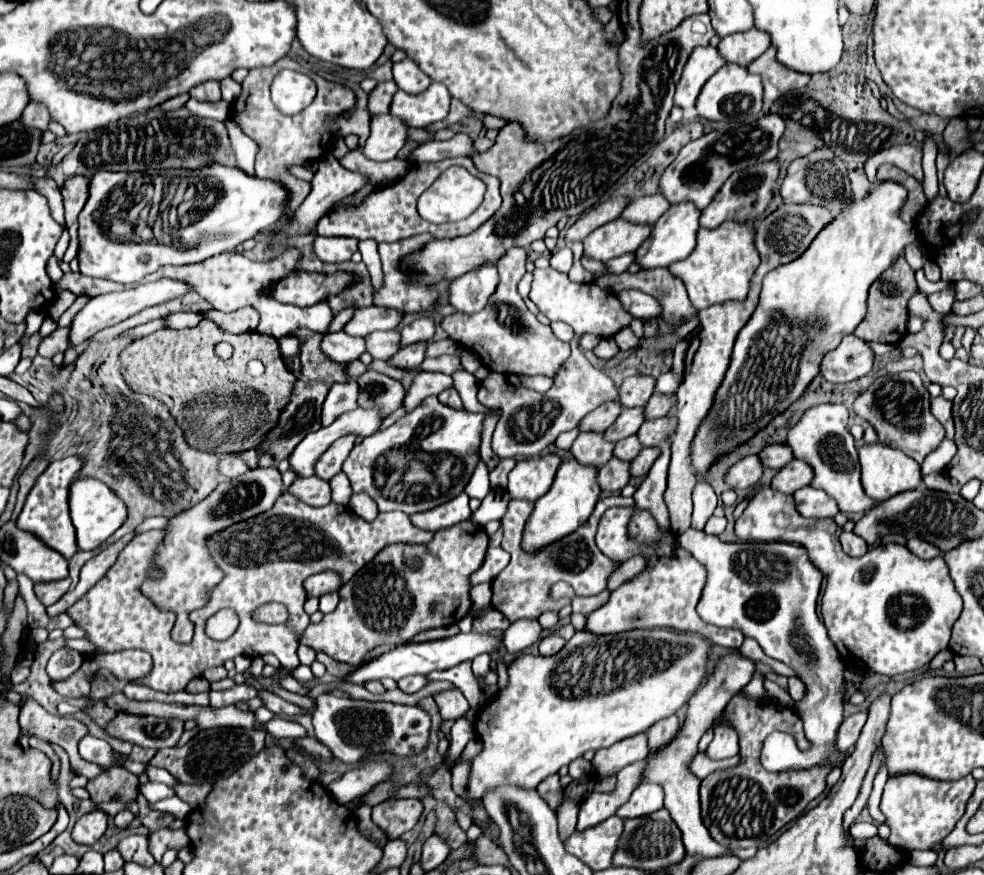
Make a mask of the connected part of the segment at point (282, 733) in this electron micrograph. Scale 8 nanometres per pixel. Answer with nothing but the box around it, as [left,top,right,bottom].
[263,716,307,740]

